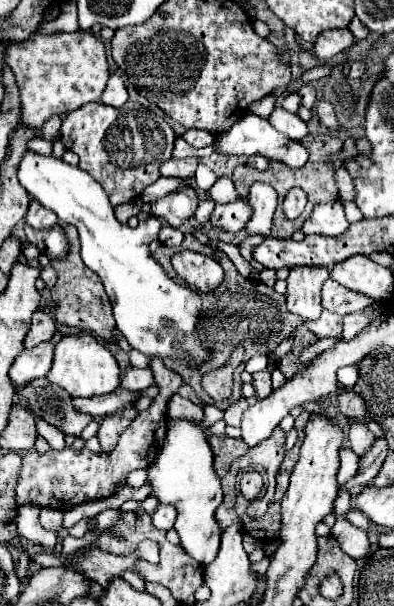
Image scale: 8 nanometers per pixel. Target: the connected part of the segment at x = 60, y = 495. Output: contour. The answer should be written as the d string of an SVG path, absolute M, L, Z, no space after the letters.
M150 356L150 368L154 372L156 384L160 386L160 394L152 400L150 408L140 412L134 422L124 430L126 436L122 434L118 446L110 454L94 454L88 448L50 450L48 454L28 452L26 456L22 456L22 468L16 486L16 506L32 504L42 508L48 506L56 510L68 510L88 500L108 498L116 492L116 486L126 480L128 472L136 468L150 468L154 464L156 454L162 448L162 440L166 438L166 406L172 394L176 394L178 386L182 384L182 378L176 372L168 370L158 356Z

